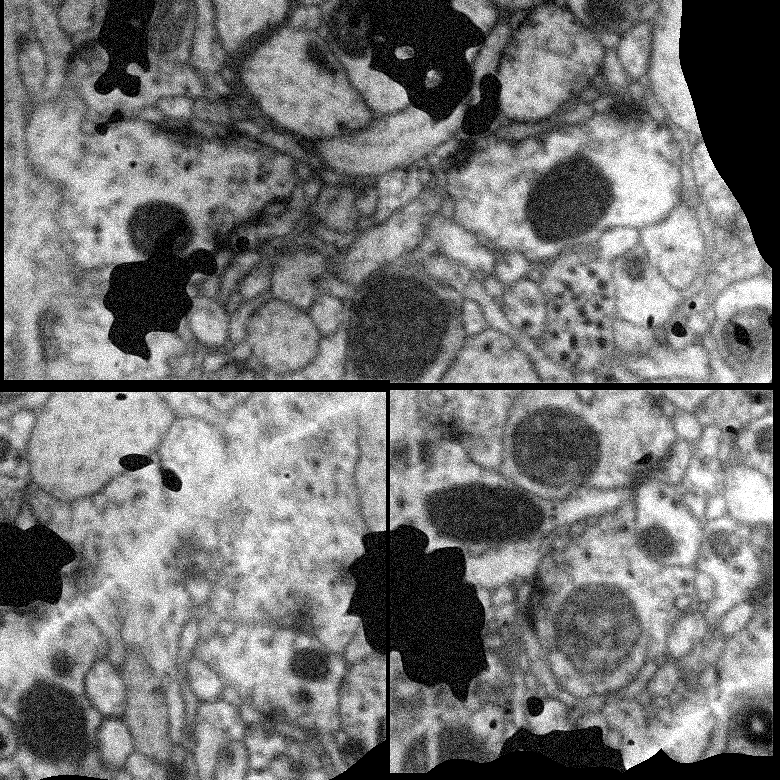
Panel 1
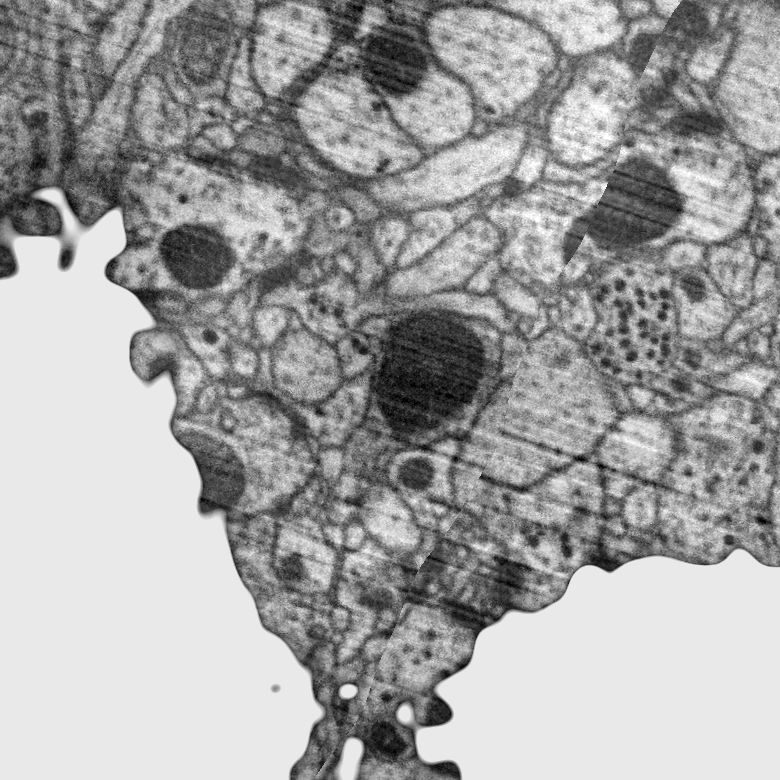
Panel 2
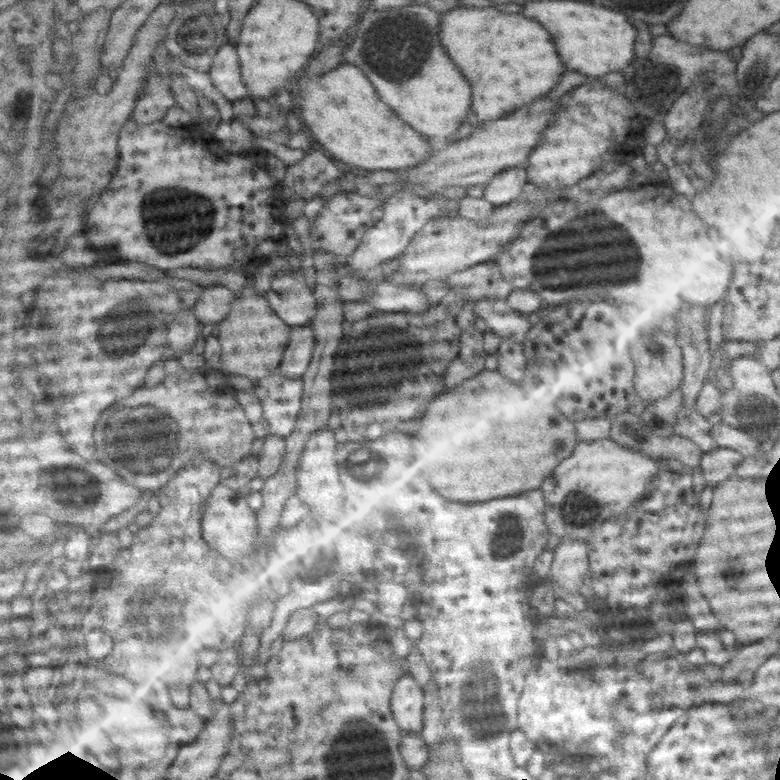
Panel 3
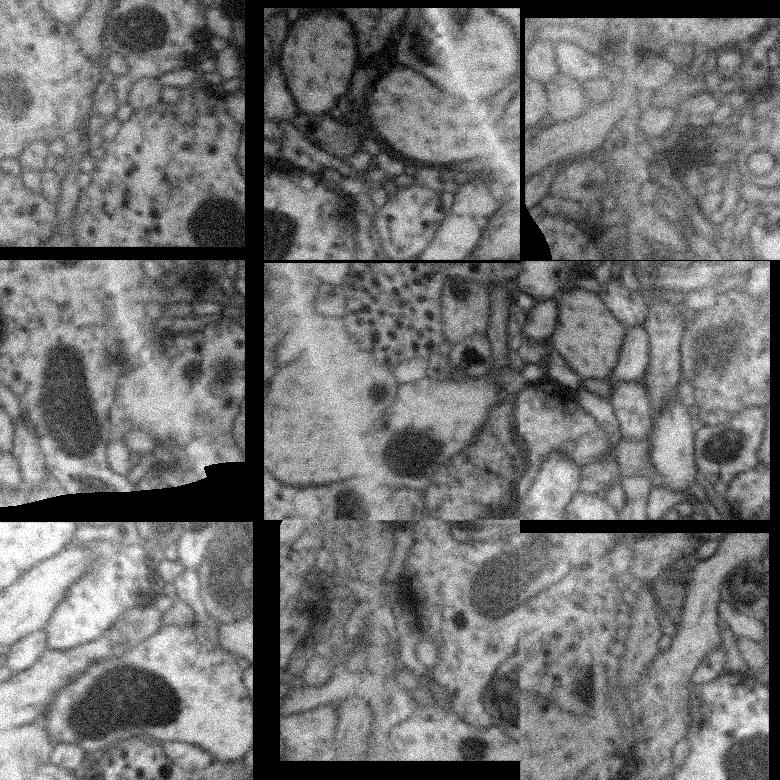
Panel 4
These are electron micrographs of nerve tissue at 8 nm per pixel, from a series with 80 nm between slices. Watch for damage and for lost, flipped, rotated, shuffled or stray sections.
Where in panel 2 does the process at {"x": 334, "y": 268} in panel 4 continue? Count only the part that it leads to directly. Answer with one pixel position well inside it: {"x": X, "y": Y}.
{"x": 520, "y": 300}

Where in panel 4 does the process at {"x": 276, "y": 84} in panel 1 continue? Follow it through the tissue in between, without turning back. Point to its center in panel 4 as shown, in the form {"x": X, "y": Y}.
{"x": 422, "y": 123}

